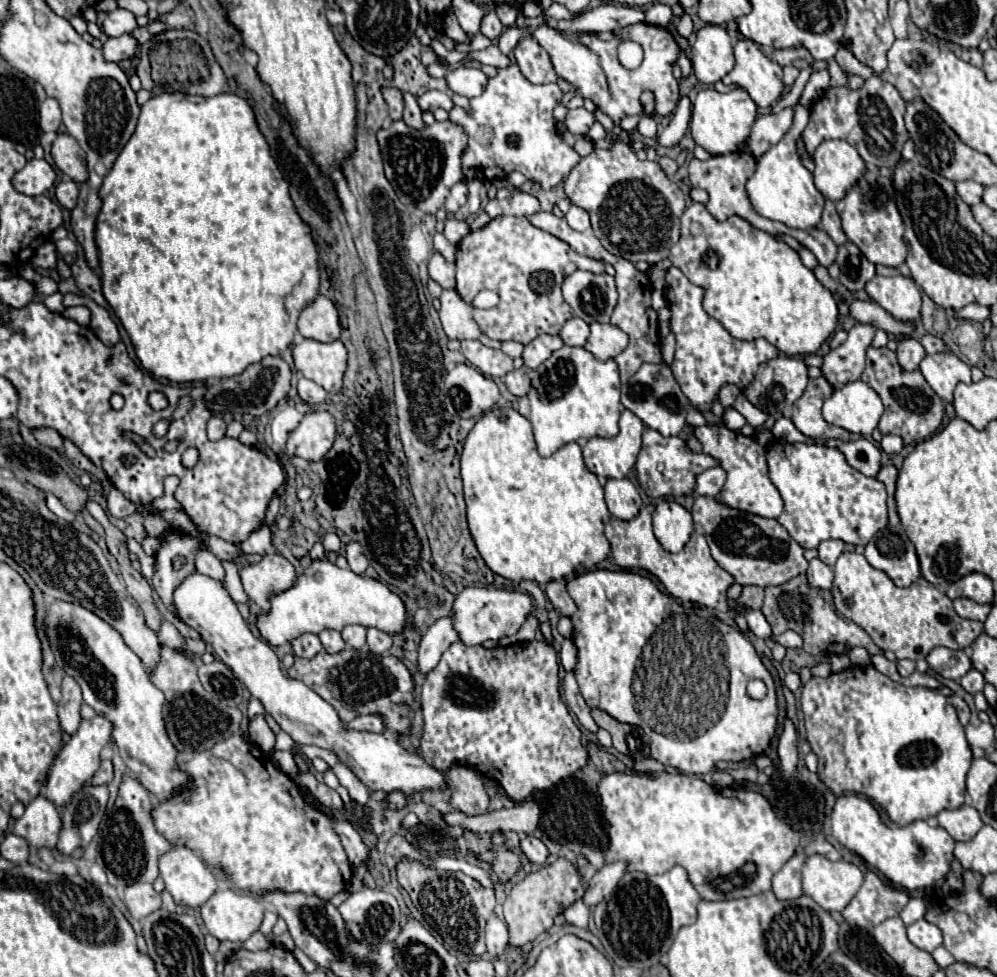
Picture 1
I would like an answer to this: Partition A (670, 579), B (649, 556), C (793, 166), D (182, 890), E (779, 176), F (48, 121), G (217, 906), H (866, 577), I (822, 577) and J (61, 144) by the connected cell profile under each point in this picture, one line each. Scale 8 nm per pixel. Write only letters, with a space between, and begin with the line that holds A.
A B
C E
D
F
G
H
I
J

